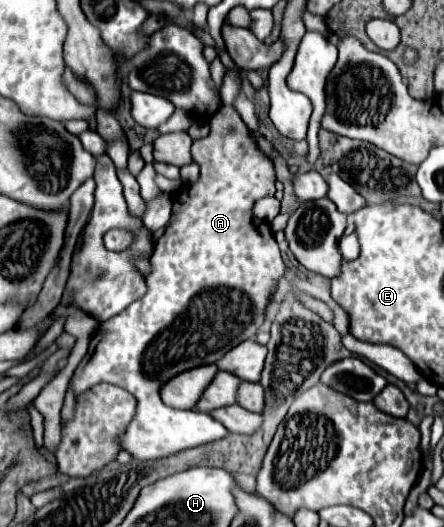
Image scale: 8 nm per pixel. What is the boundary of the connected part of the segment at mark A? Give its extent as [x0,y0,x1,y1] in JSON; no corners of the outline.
[71,105,285,461]

